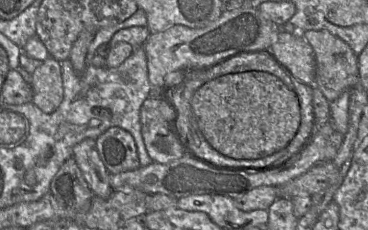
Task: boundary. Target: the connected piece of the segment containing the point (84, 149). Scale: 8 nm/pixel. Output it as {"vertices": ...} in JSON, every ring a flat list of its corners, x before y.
{"vertices":[[86,138,73,147,72,157,80,168,84,179,94,196,102,199,109,198,114,190,110,185,110,173,101,161,96,142]]}

